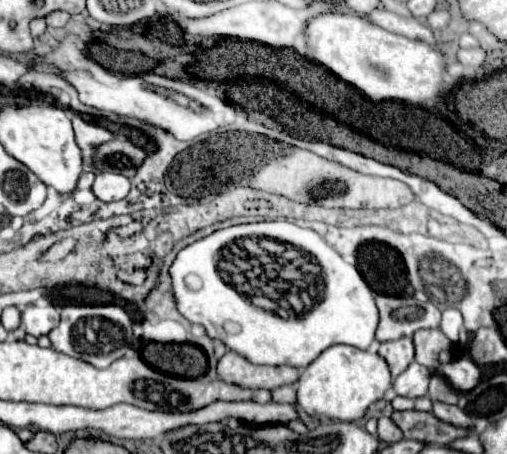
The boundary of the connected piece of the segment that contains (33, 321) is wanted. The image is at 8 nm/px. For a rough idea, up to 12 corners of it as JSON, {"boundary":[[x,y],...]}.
{"boundary":[[56,306],[22,308],[26,334],[44,336],[60,324]]}

